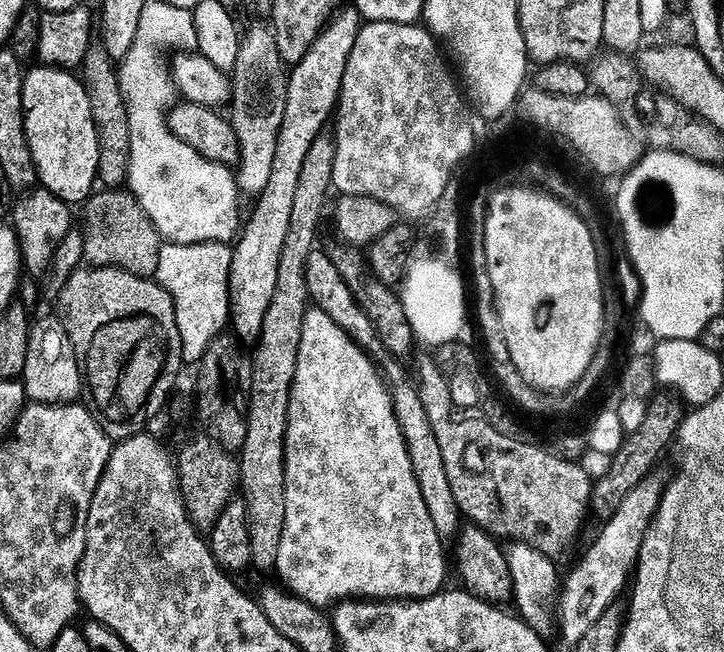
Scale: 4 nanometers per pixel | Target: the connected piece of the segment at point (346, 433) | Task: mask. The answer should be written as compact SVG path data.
M319 306L309 307L302 322L301 345L298 346L297 356L297 372L294 374L292 393L289 394L289 414L288 425L285 430L284 444L284 529L282 530L282 542L278 546L278 558L276 559L275 571L280 572L280 576L284 579L284 584L289 593L298 596L307 603L315 606L335 605L337 602L419 602L428 599L429 596L436 595L445 587L444 575L450 572L450 564L444 561L445 541L441 540L438 530L434 530L434 522L430 522L430 514L426 510L426 502L422 502L422 490L418 490L418 478L414 474L414 468L411 465L410 454L407 450L407 442L404 439L403 430L400 429L398 418L393 408L393 393L388 393L388 388L384 385L382 377L376 373L376 368L372 365L372 356L353 340L353 336L343 329L342 326L335 321L334 315L324 312Z

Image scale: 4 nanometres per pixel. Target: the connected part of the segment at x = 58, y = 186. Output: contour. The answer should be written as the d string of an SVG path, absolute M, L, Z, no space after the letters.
M36 66L25 75L22 106L24 129L39 183L69 206L83 205L97 187L99 164L98 134L83 79L62 68Z

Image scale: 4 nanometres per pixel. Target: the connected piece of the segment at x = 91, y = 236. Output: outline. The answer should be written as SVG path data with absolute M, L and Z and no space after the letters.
M100 190L87 201L88 225L84 228L85 265L94 268L120 268L124 272L148 274L158 255L156 227L148 221L136 197L128 190Z

